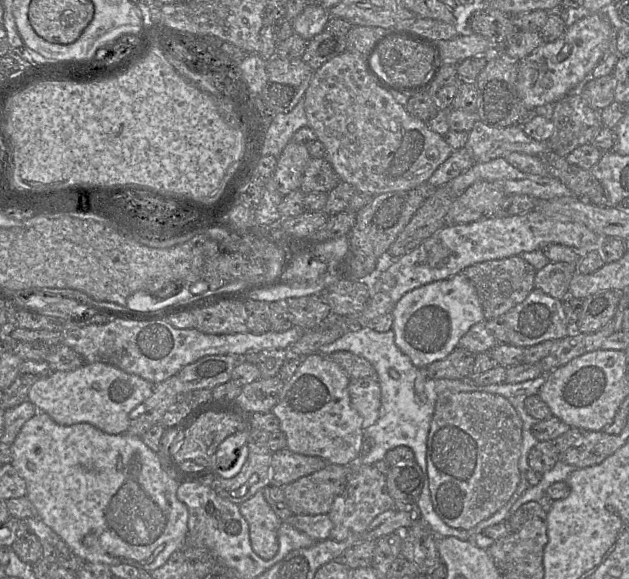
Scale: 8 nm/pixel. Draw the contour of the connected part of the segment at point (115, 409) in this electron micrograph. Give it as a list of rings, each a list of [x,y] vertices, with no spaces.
[[[102,362],[84,363],[72,371],[53,371],[30,387],[27,399],[56,423],[88,423],[107,434],[126,433],[139,406],[153,392],[149,381]]]

